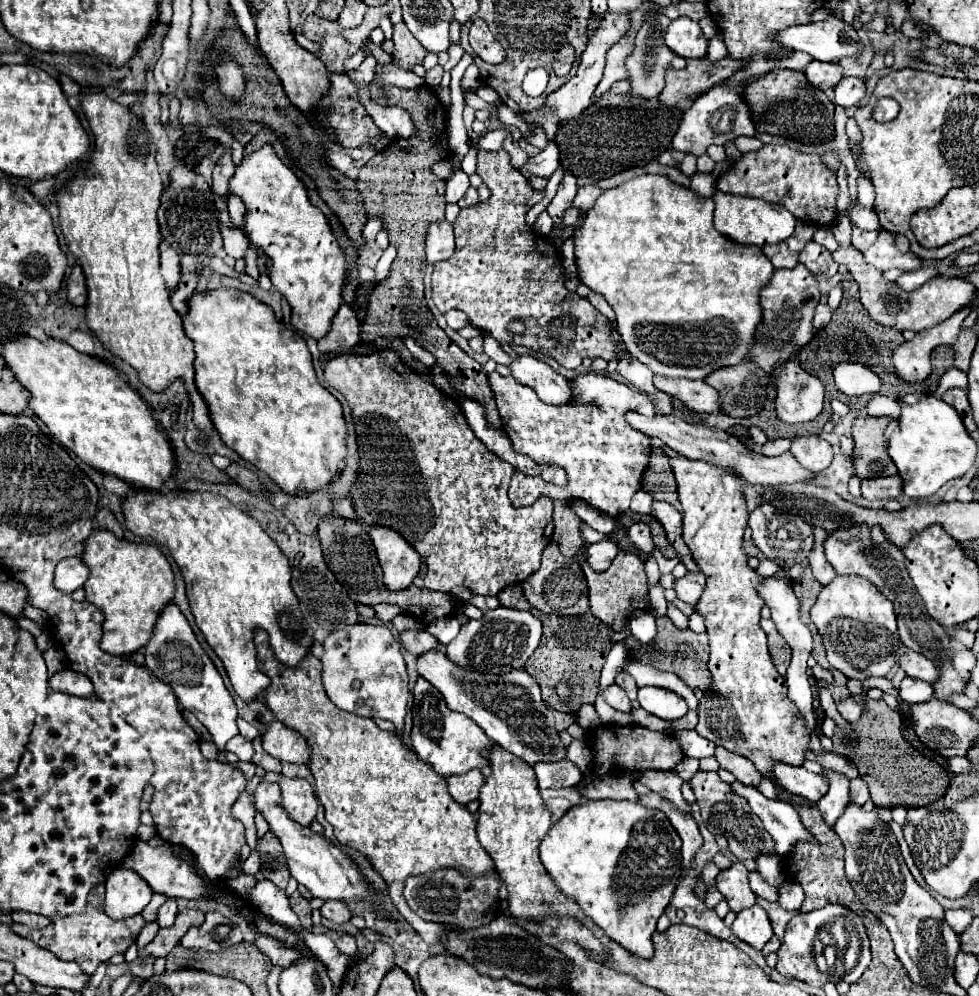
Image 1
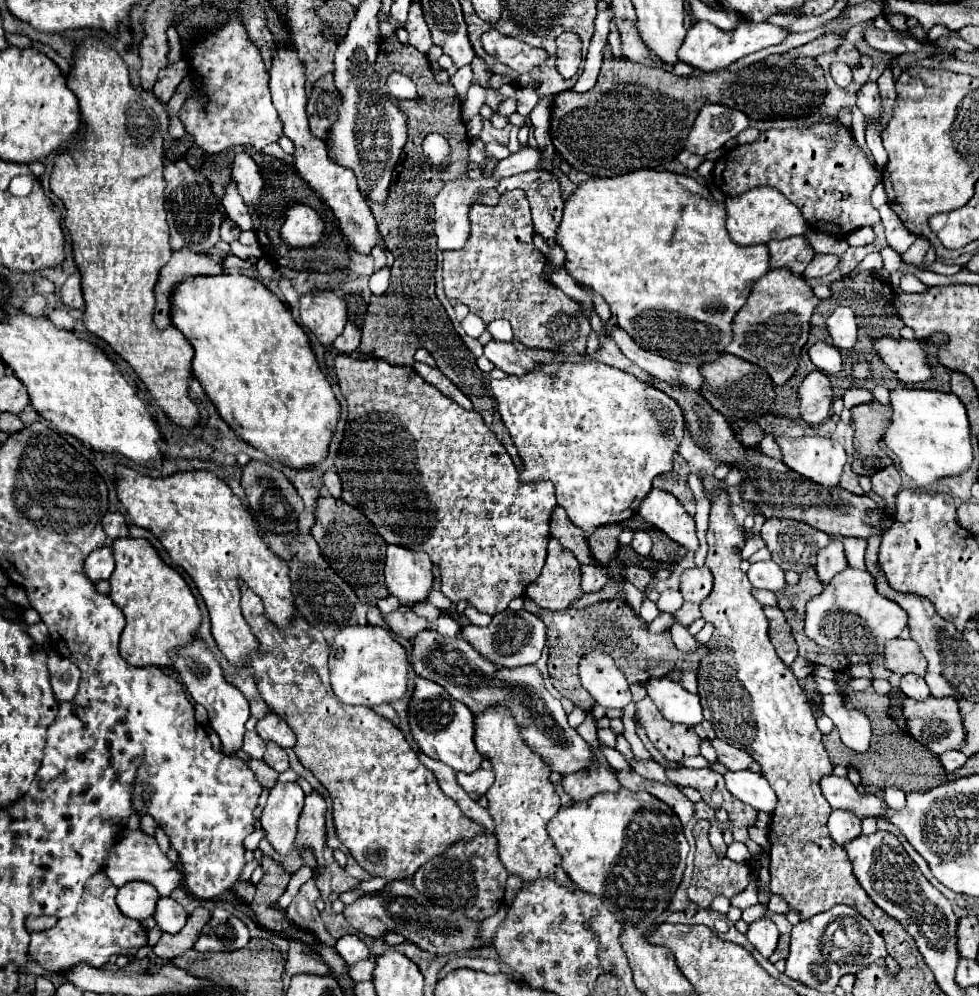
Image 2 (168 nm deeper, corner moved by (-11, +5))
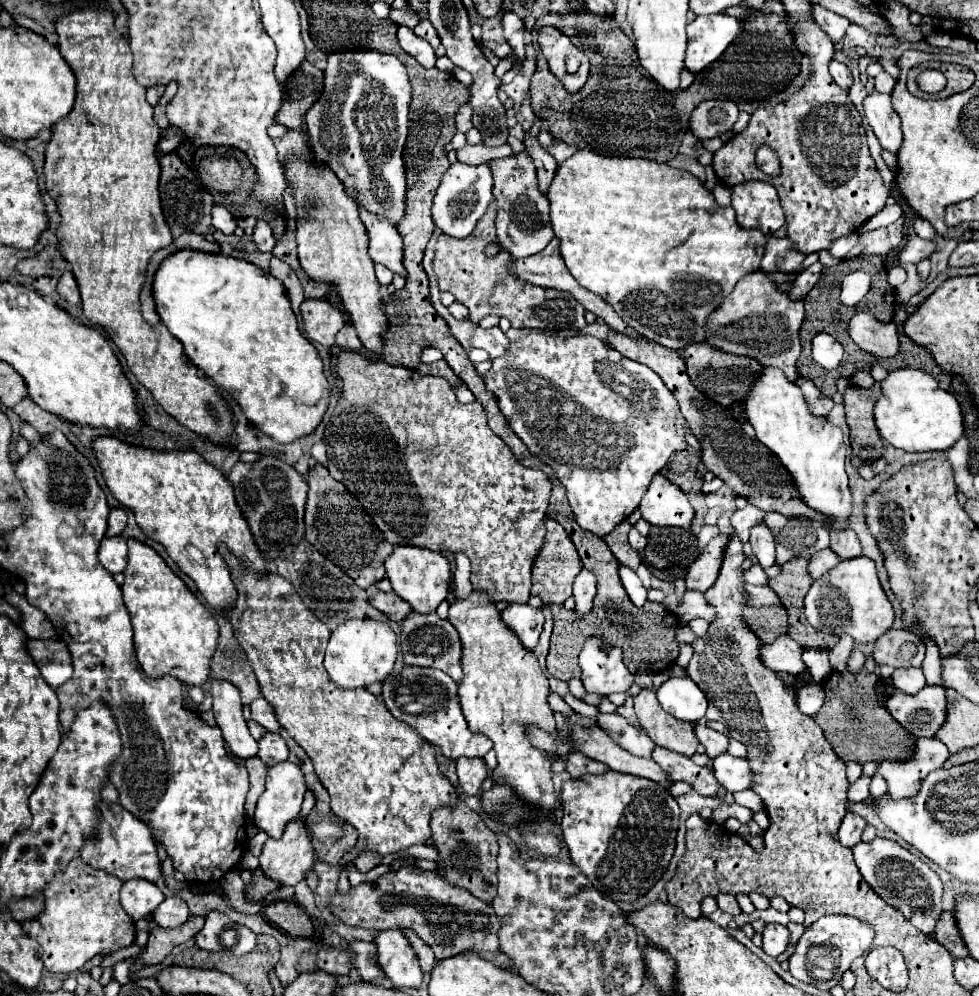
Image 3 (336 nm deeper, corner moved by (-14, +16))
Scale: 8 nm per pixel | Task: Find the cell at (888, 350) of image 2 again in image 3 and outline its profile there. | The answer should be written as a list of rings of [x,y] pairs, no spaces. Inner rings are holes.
[[[859,312],[849,322],[851,340],[865,352],[881,358],[895,358],[899,354],[897,324],[883,324],[867,312]]]

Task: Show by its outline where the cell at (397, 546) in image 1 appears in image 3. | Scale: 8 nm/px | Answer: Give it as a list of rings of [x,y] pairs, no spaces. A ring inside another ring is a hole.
[[[395,546],[393,554],[385,560],[387,578],[397,596],[411,604],[415,612],[429,614],[435,612],[437,606],[447,598],[449,582],[451,582],[451,566],[441,552],[433,552],[417,546]]]

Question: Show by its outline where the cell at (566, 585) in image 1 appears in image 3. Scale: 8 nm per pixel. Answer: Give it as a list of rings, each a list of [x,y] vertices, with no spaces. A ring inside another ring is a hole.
[[[551,518],[545,520],[545,526],[547,526],[547,536],[545,536],[545,544],[543,544],[539,556],[535,558],[531,594],[539,596],[543,600],[543,604],[563,604],[571,596],[573,580],[581,572],[583,564],[579,560],[579,554],[577,554],[575,546],[571,544],[571,538],[563,530],[563,526],[559,526]]]

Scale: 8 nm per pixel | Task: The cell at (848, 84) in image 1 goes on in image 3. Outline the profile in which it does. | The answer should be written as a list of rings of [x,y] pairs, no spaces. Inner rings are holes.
[[[873,90],[871,94],[865,96],[863,108],[865,108],[865,118],[871,126],[871,130],[875,132],[875,136],[879,138],[881,146],[891,150],[893,154],[897,154],[903,136],[901,136],[899,116],[891,108],[891,96]]]

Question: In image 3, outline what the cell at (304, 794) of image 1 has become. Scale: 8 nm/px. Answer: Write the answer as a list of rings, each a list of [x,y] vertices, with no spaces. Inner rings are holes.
[[[307,818],[291,820],[279,840],[269,838],[263,846],[259,862],[265,876],[271,876],[283,886],[295,886],[301,882],[317,862]]]

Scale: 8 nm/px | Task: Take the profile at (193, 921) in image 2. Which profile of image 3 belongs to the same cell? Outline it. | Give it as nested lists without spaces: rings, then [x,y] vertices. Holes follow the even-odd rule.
[[[189,916],[189,920],[185,924],[181,924],[179,928],[167,930],[167,928],[155,926],[149,932],[149,942],[147,942],[147,946],[145,946],[145,950],[139,956],[135,966],[159,964],[175,946],[191,940],[203,928],[203,922],[205,922],[203,916]]]

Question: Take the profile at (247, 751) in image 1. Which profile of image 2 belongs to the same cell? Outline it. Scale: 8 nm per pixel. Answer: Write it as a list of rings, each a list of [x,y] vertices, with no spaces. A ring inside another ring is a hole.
[[[246,731],[246,735],[244,735],[244,747],[242,749],[250,757],[254,757],[254,759],[262,759],[262,755],[266,751],[266,743],[254,731]]]

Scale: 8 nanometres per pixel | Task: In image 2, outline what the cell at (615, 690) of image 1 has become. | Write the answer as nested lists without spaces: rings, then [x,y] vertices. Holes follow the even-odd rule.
[[[592,649],[582,657],[578,677],[582,687],[594,697],[596,705],[600,707],[624,709],[632,701],[624,673],[616,667],[614,659],[600,649]]]

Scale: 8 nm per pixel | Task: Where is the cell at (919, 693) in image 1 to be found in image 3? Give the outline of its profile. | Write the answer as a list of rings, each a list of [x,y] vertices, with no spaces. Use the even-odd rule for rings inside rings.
[[[897,668],[891,676],[895,688],[907,692],[907,694],[915,694],[919,692],[923,686],[927,686],[927,680],[923,676],[921,668]]]

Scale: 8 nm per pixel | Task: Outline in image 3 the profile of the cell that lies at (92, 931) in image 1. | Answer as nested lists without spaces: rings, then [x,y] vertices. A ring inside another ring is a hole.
[[[81,858],[71,860],[67,870],[59,874],[53,884],[47,884],[43,894],[47,906],[35,920],[23,922],[23,928],[43,948],[43,964],[49,972],[69,974],[83,968],[99,952],[111,952],[129,946],[135,940],[135,926],[127,912],[121,908],[121,884],[115,876],[87,866]]]

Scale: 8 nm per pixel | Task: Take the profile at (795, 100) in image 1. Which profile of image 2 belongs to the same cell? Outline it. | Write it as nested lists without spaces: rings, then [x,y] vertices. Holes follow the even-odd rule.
[[[608,45],[602,53],[604,63],[598,83],[588,93],[564,91],[556,95],[550,117],[550,135],[556,153],[574,169],[594,177],[656,169],[676,159],[684,149],[698,111],[706,103],[742,111],[750,117],[750,127],[758,131],[810,127],[824,115],[836,117],[842,107],[854,107],[854,97],[846,89],[838,89],[830,76],[830,52],[818,56],[817,63],[770,55],[740,71],[700,73],[686,79],[662,67],[644,67],[630,59],[618,59]]]

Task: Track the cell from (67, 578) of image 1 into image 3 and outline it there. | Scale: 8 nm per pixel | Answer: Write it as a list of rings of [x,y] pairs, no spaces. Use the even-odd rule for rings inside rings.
[[[123,536],[103,538],[101,546],[99,546],[99,562],[111,574],[123,572],[125,564],[127,564],[127,544],[125,544],[125,538]]]

